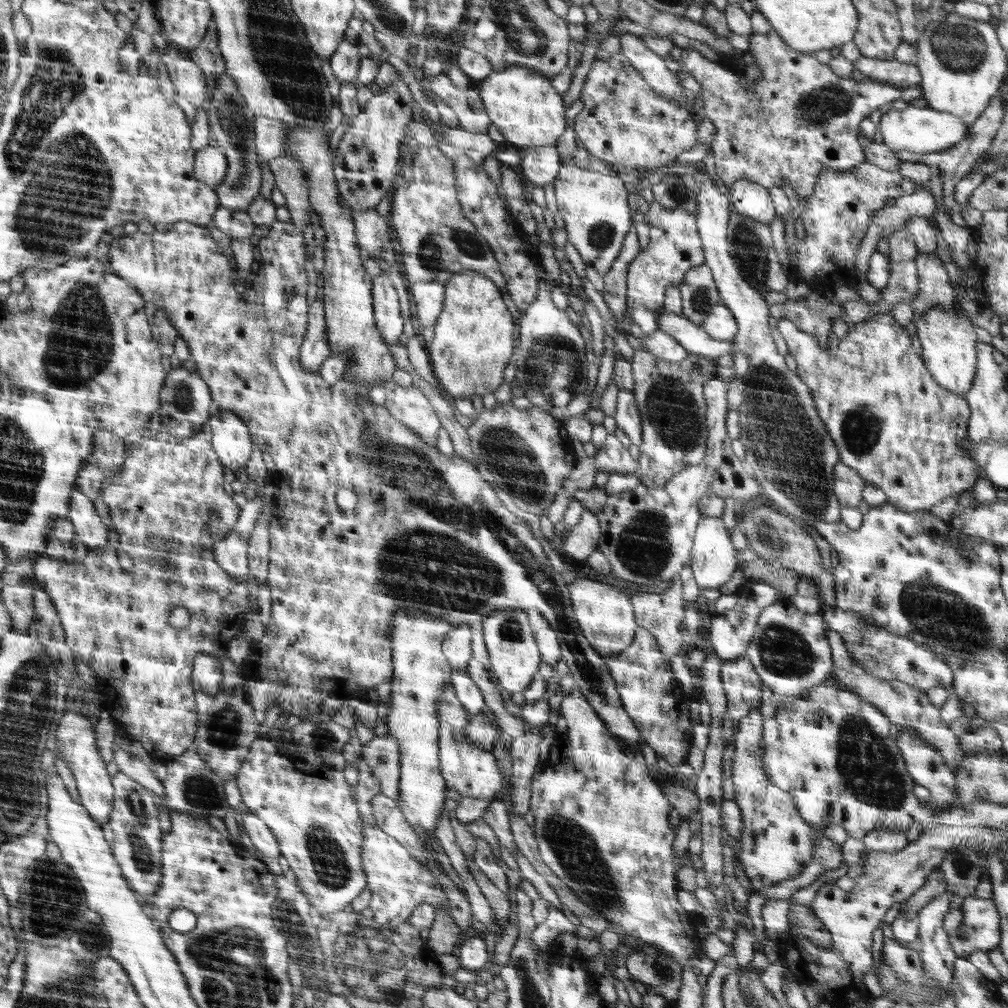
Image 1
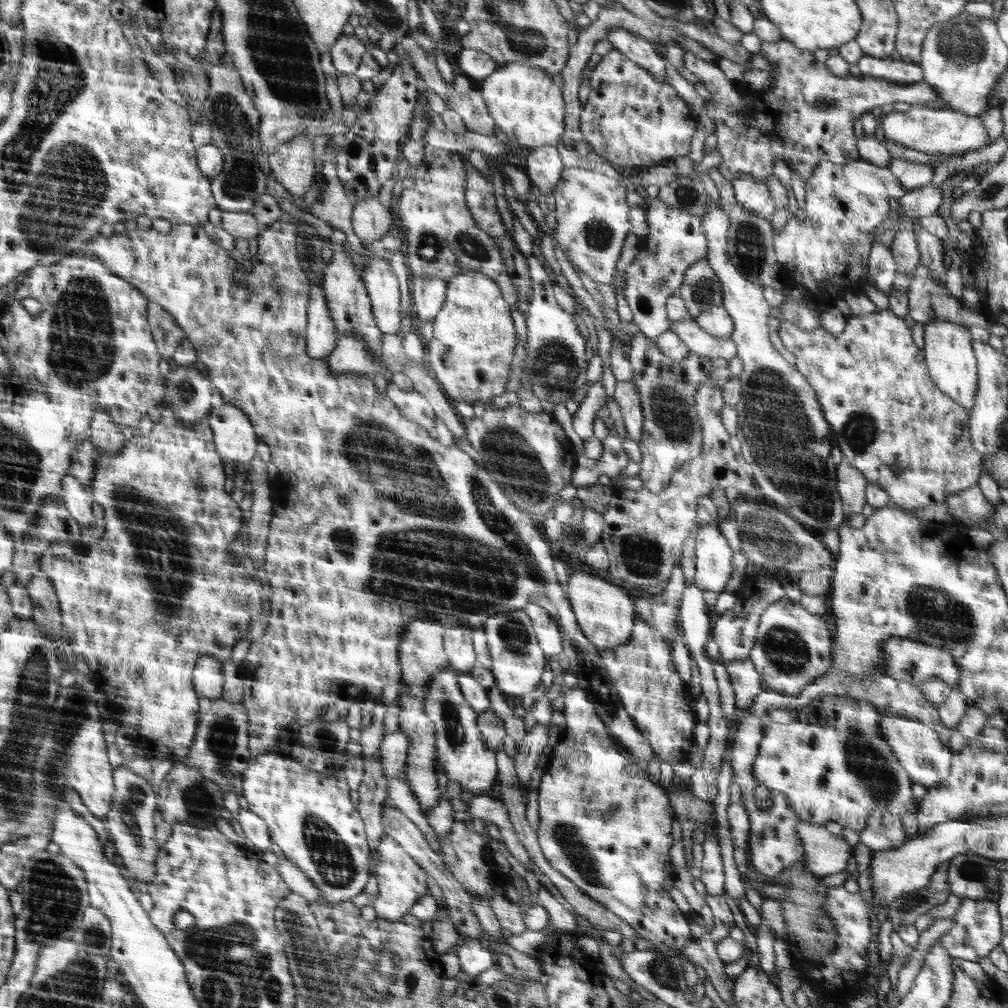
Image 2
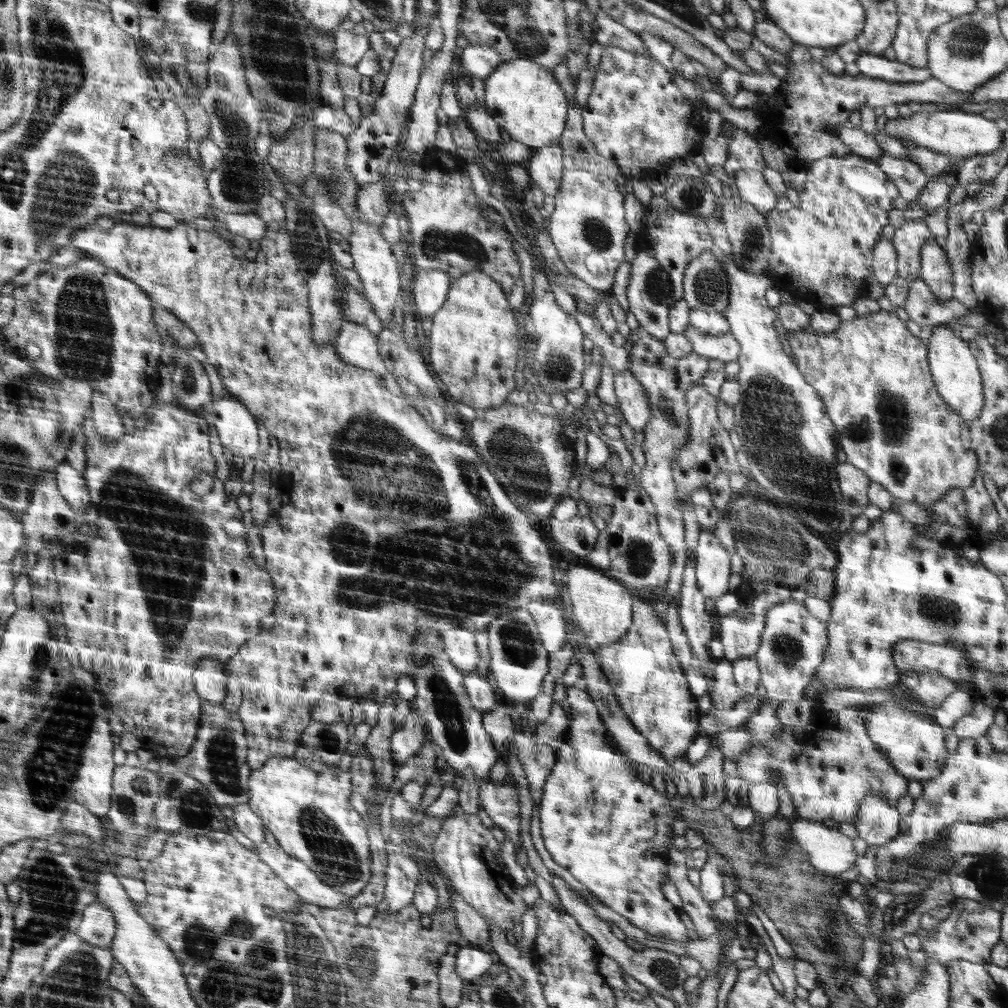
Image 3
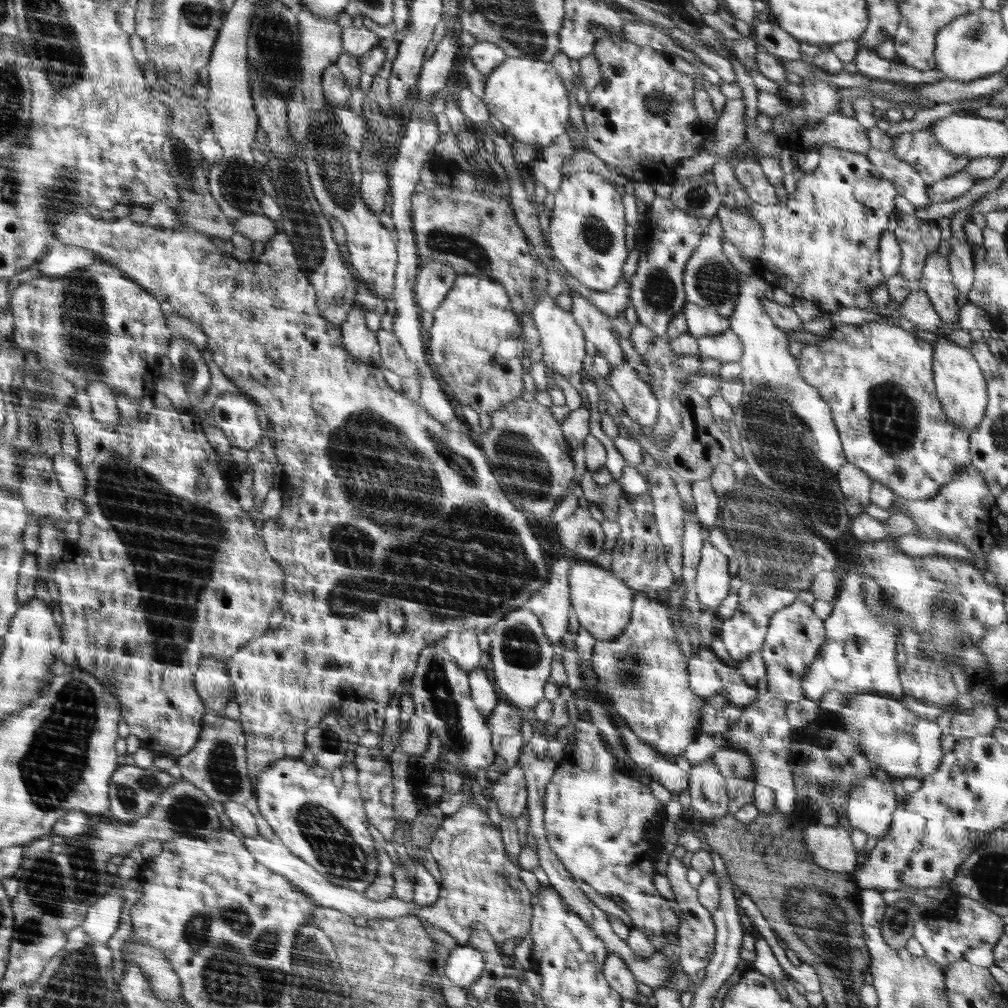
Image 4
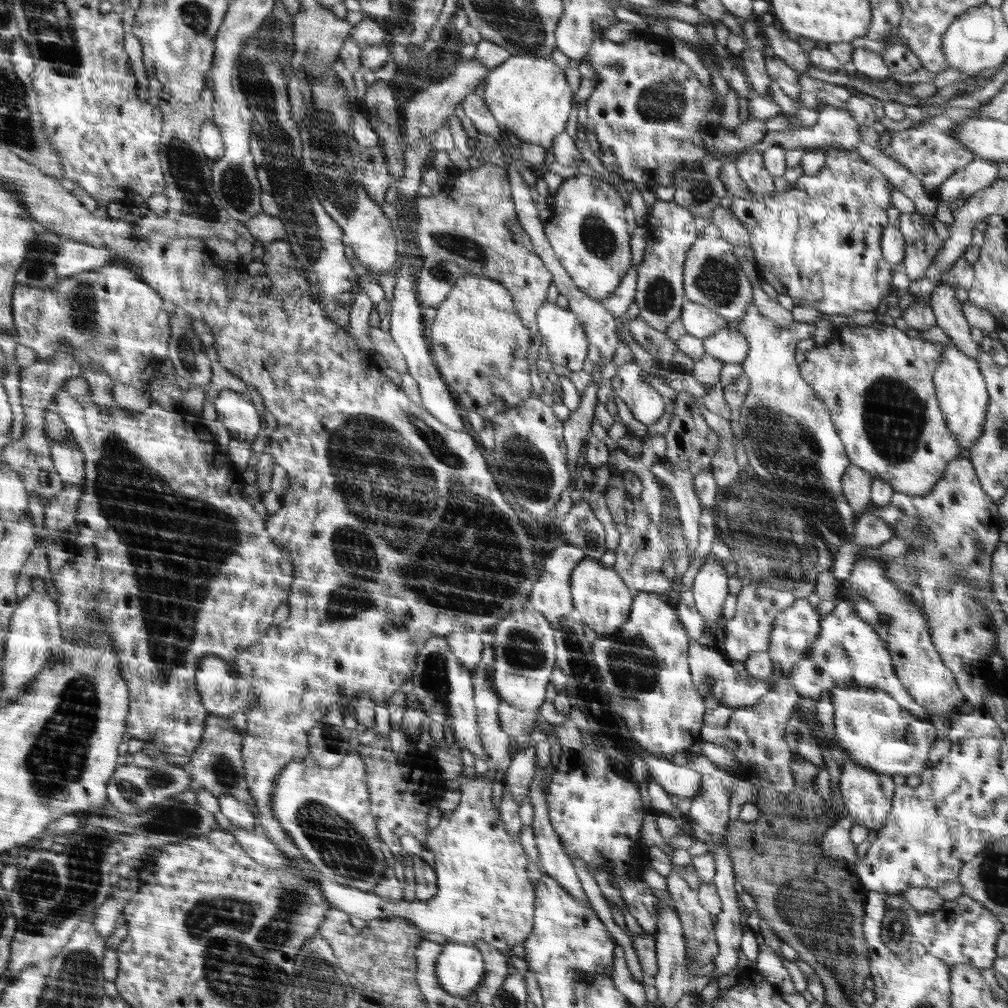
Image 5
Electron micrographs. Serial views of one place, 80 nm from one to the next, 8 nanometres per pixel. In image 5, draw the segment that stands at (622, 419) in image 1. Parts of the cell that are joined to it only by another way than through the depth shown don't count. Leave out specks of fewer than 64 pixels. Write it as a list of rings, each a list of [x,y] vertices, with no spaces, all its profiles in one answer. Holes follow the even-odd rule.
[[[632,360],[617,368],[611,383],[613,392],[622,398],[632,416],[648,426],[664,414],[666,400],[645,381],[643,375],[642,368]]]

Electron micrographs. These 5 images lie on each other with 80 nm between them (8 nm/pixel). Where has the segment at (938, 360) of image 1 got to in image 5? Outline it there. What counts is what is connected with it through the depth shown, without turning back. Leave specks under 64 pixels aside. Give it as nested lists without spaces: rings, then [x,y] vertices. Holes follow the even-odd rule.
[[[950,344],[944,347],[942,360],[934,374],[935,392],[944,412],[947,424],[963,450],[970,450],[984,432],[989,394],[979,364],[958,347]]]

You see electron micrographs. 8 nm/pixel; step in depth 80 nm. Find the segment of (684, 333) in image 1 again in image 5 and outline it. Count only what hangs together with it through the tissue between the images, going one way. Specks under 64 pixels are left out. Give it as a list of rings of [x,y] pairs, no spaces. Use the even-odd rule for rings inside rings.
[[[735,325],[722,328],[702,339],[704,352],[724,363],[741,363],[748,354],[746,337]]]

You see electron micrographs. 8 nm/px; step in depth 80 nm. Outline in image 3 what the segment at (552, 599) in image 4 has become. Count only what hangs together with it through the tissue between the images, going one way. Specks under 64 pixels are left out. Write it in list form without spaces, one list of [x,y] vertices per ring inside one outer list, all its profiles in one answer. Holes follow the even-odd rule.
[[[562,599],[552,600],[550,604],[534,600],[532,604],[528,604],[527,611],[534,616],[535,623],[540,624],[540,636],[548,653],[560,651],[568,634]]]

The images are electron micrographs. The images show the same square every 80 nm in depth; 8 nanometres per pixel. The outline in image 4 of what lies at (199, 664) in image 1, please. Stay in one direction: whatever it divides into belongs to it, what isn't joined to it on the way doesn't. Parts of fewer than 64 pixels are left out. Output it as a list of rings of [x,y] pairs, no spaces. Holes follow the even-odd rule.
[[[213,657],[204,659],[195,672],[195,685],[199,696],[208,709],[218,712],[226,709],[234,693],[231,679],[228,675],[226,662]]]

